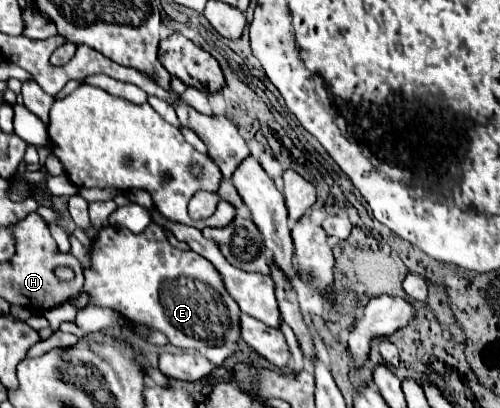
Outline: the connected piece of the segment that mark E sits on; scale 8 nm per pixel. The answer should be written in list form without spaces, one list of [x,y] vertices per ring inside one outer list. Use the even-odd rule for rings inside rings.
[[[154,223],[138,235],[122,227],[102,227],[92,243],[90,267],[84,269],[84,289],[68,301],[76,301],[82,293],[88,295],[88,305],[110,307],[150,325],[182,349],[204,351],[240,341],[240,309],[224,289],[220,273],[198,253],[172,247]]]

